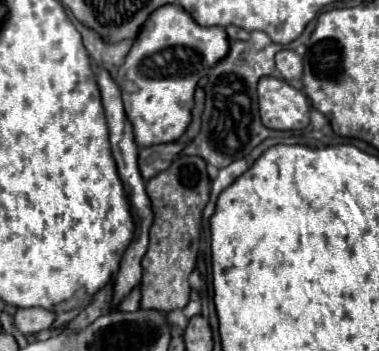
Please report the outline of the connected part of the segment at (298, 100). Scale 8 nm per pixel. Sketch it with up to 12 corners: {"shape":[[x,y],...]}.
{"shape":[[277,77],[259,81],[263,125],[309,125],[307,97]]}

